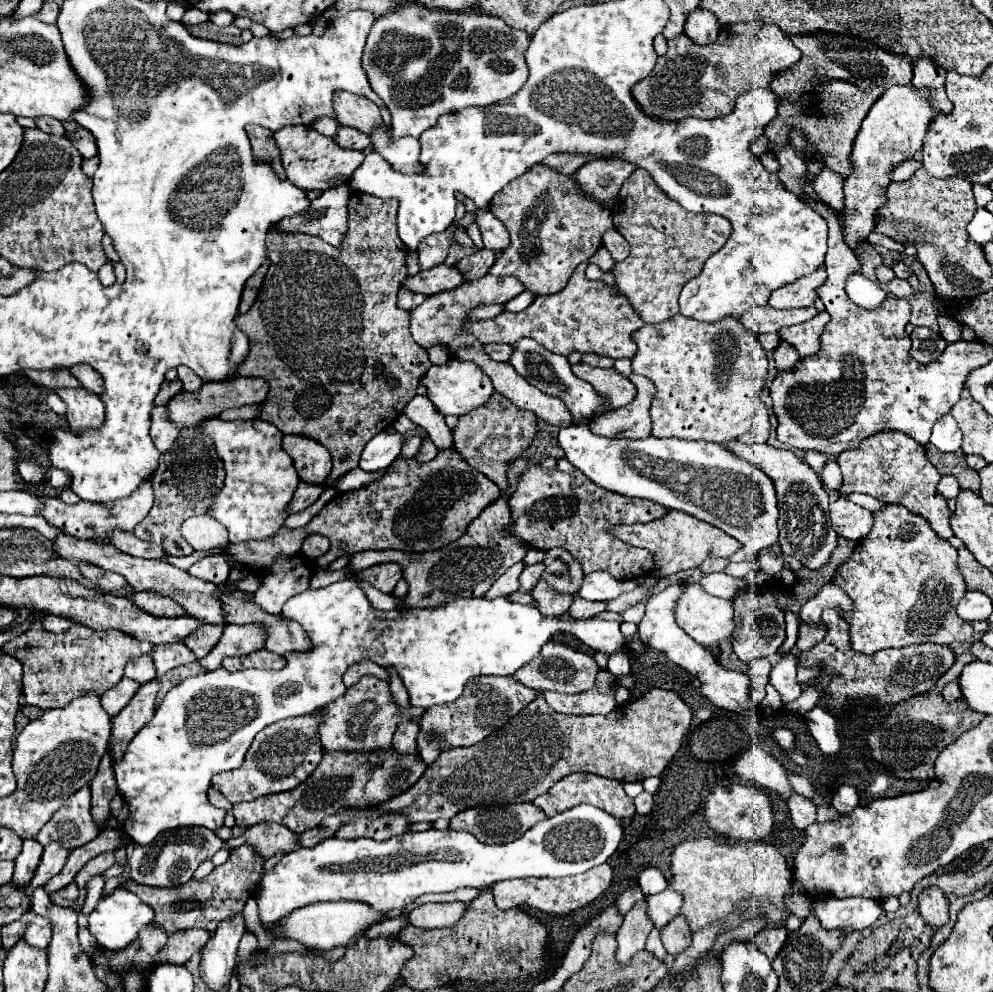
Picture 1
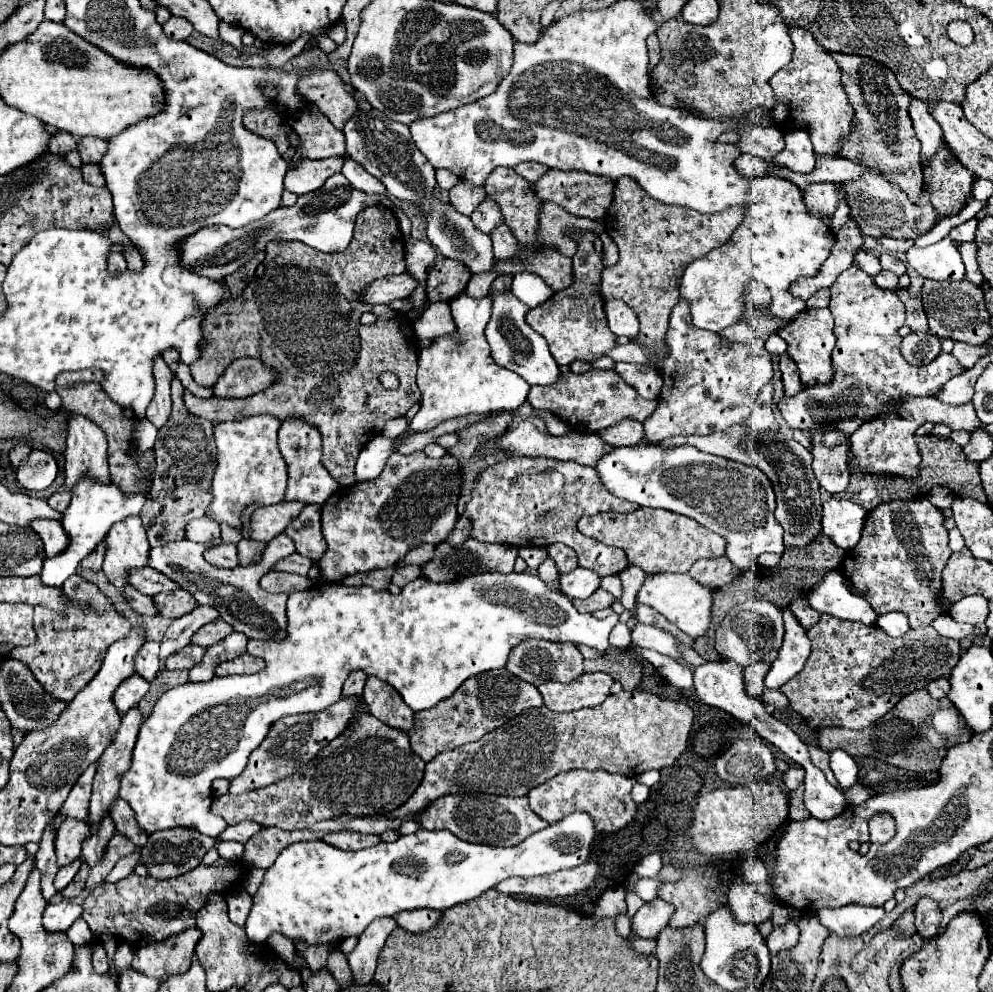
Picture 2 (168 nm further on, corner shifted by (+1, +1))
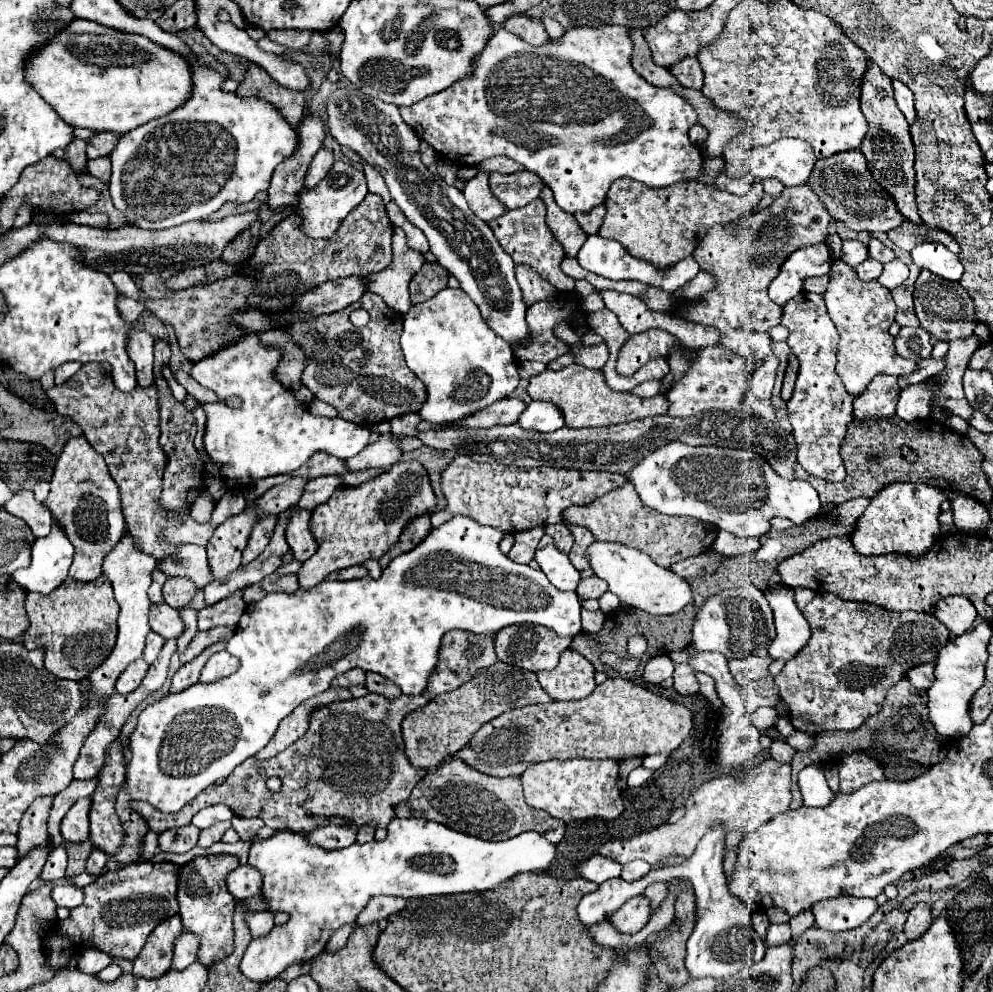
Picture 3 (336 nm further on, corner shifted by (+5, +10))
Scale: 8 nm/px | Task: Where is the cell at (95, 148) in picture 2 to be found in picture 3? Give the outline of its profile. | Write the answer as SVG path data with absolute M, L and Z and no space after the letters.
M95 132L87 140L87 156L89 158L99 158L99 156L109 156L111 148L117 144L117 136L111 132Z

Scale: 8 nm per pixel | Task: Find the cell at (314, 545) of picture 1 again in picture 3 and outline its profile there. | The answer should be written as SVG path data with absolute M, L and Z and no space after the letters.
M297 508L285 528L285 538L287 544L291 546L295 560L309 560L315 552L317 552L317 540L309 530L309 520L311 520L311 512L305 508Z

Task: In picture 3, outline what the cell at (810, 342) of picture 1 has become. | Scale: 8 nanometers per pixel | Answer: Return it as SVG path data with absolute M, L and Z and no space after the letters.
M801 292L783 306L781 324L789 330L787 344L799 360L799 376L791 400L787 402L793 436L797 440L797 462L817 478L841 482L845 478L843 458L839 454L847 426L853 420L853 396L845 392L835 372L835 354L839 334L829 318L821 294Z

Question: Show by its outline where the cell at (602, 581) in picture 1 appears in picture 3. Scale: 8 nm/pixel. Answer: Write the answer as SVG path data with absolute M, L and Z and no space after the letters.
M553 544L535 552L539 568L545 572L549 582L559 590L575 590L581 582L579 570L571 564L567 554L559 552Z

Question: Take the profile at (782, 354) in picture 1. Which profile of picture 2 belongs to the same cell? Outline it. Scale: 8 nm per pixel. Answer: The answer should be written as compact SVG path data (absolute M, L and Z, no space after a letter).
M787 353L781 355L779 359L779 369L783 373L783 385L785 385L785 395L787 397L793 397L795 393L799 393L803 389L801 385L801 379L799 379L799 371L797 371L797 365L791 361L791 357Z

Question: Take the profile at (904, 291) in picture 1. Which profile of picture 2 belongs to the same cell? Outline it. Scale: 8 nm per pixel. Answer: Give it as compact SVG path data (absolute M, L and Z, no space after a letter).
M881 271L881 273L877 273L877 275L873 277L873 281L875 281L875 285L879 285L881 289L895 289L899 277L897 277L895 273L891 273L891 271Z

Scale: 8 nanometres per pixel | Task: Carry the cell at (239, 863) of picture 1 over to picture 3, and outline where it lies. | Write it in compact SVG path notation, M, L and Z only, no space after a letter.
M143 862L103 874L97 882L83 888L83 904L71 910L69 920L59 922L59 932L69 936L75 950L93 946L113 958L133 960L155 926L179 914L179 870L181 866L173 862Z

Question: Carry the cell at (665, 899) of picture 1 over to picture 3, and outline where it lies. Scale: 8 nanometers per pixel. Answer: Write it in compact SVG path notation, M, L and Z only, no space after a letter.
M639 894L623 904L613 916L611 924L623 934L637 934L651 918L651 902L647 896Z

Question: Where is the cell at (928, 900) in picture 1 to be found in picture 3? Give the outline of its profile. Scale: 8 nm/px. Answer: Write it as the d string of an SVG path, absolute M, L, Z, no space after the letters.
M917 904L911 912L909 912L909 918L907 918L907 924L905 924L905 934L909 940L915 940L919 938L919 934L923 934L933 922L933 916L931 916L931 906L929 904Z

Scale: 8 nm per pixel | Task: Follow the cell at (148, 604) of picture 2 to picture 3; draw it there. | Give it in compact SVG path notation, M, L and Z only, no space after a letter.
M163 602L151 604L149 624L151 624L151 630L163 638L177 638L183 632L183 622L179 618L179 612Z

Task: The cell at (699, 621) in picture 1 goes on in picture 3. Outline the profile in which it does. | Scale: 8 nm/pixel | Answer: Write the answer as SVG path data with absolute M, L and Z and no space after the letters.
M595 542L591 548L587 548L587 558L591 560L591 568L599 578L603 578L609 584L609 590L619 596L621 602L635 606L647 614L657 616L671 616L681 612L691 600L693 592L689 588L689 582L683 576L677 576L669 568L657 566L645 552L627 548L623 544L615 542Z

